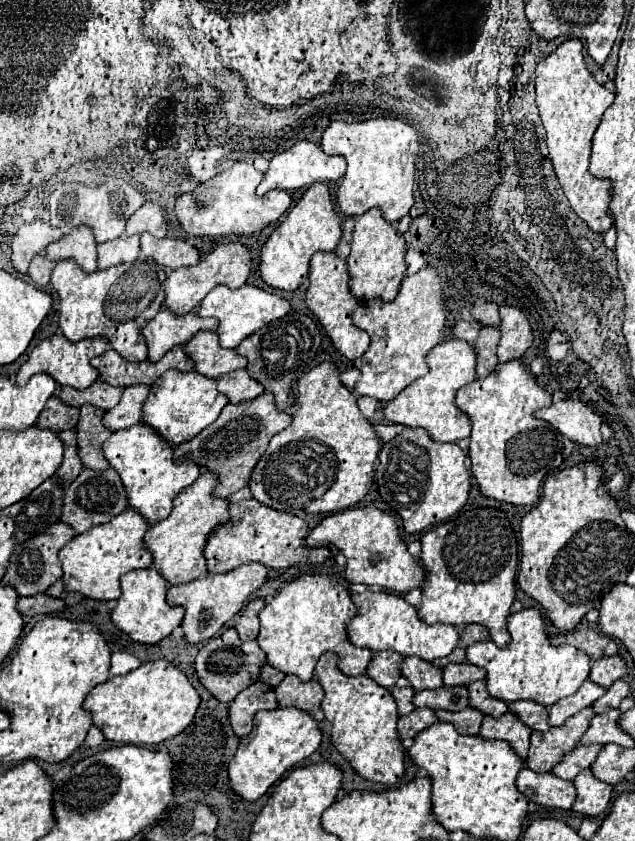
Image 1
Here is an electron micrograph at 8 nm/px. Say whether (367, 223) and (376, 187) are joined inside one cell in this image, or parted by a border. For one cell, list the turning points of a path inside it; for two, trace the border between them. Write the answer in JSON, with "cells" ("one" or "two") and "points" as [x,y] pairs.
{"cells":"two","points":[[355,217],[361,216],[362,214],[369,212],[372,208],[379,208],[382,211],[382,216],[384,216],[384,218],[388,222],[396,224]]}

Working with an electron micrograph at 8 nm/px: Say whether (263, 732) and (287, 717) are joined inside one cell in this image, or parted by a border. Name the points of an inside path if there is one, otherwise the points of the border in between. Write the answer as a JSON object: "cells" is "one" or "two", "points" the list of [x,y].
{"cells":"one","points":[[262,729],[279,729]]}

